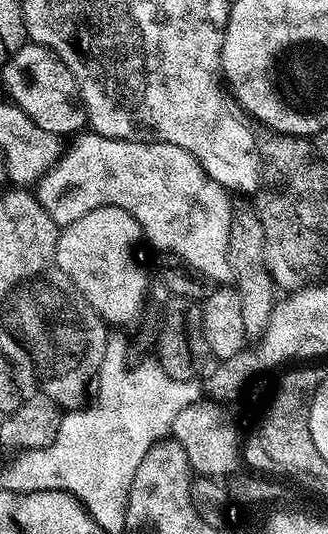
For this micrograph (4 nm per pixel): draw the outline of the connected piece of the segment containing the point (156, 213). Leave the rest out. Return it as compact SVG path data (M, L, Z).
M94 133L76 134L68 143L71 144L68 147L66 144L59 159L37 182L38 201L60 229L77 221L77 217L85 217L85 213L93 213L93 209L125 209L125 213L129 213L143 226L146 240L150 240L157 250L168 251L169 254L184 259L188 263L184 264L204 280L216 279L216 284L223 285L232 278L226 256L233 214L232 196L226 187L207 176L203 166L190 153L168 143L110 139Z

